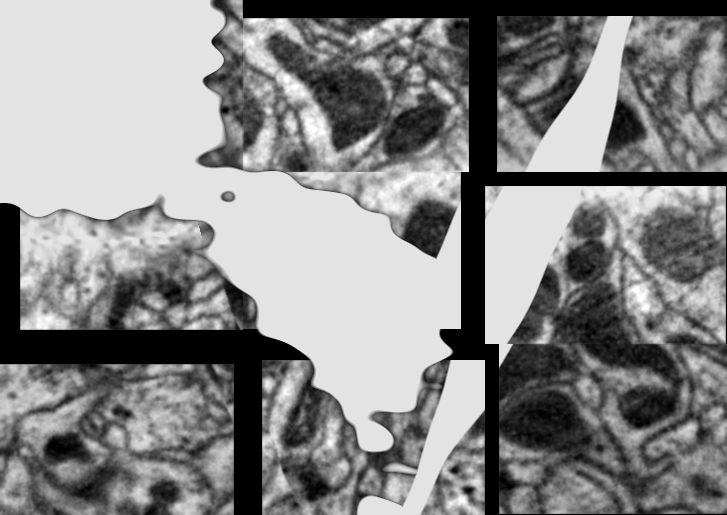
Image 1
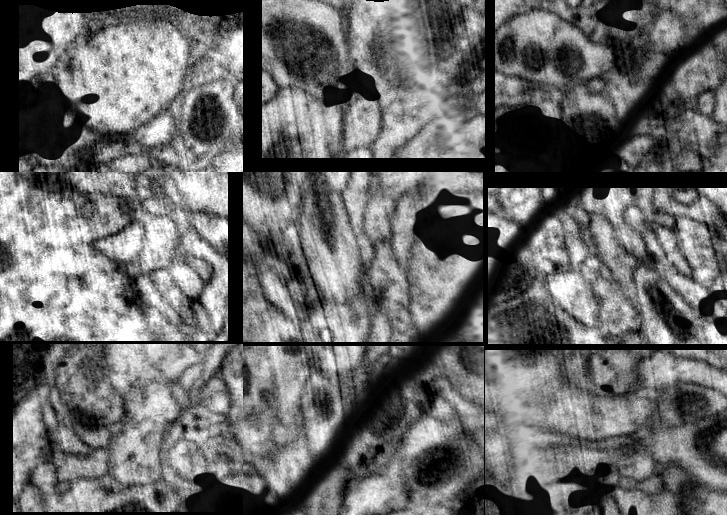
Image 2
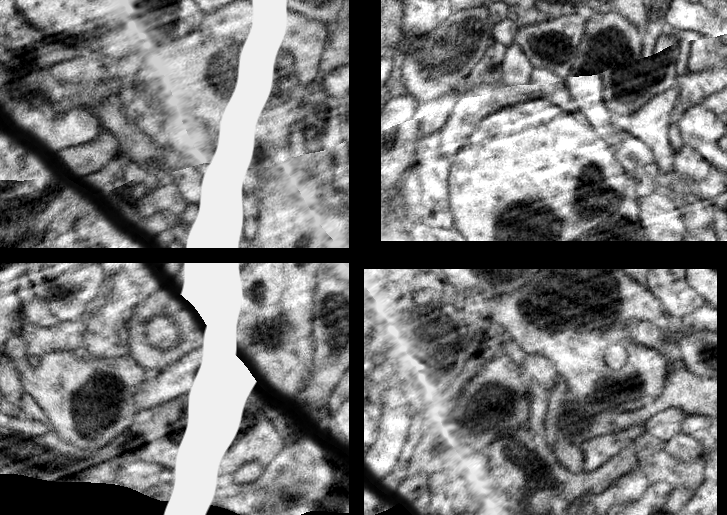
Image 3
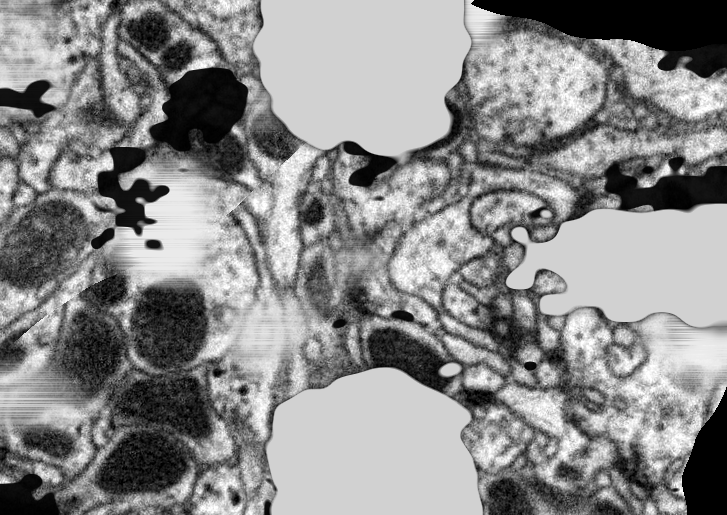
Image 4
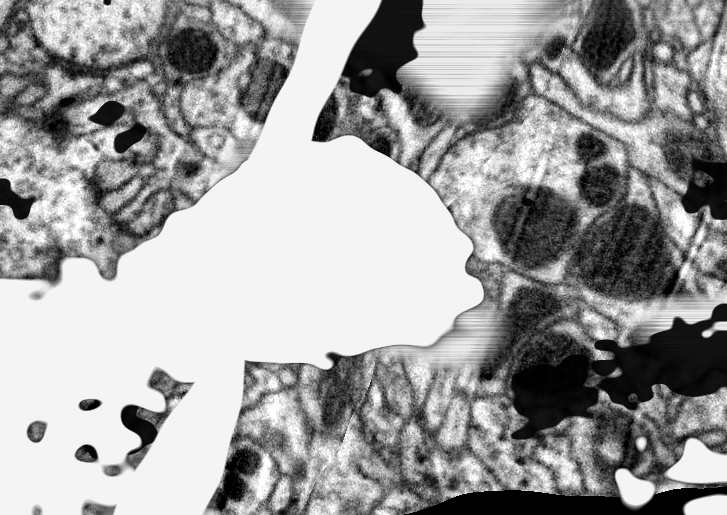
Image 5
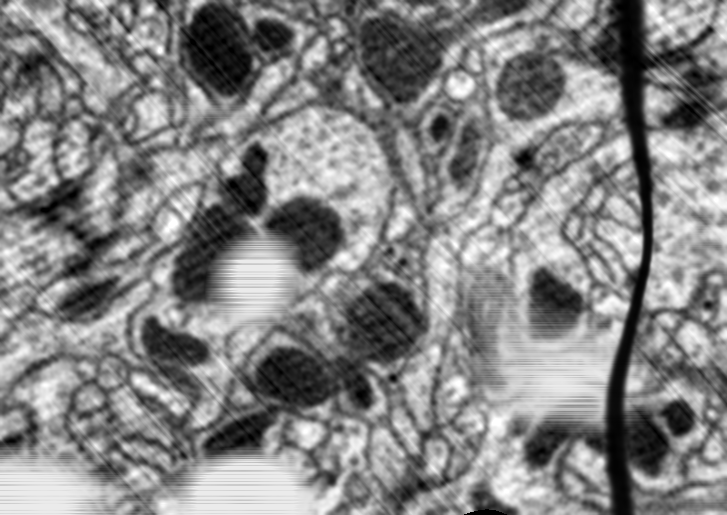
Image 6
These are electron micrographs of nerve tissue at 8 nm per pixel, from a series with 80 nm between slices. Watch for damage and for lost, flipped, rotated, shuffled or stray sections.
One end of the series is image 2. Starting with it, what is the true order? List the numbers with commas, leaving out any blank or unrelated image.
2, 3, 6, 5, 1, 4

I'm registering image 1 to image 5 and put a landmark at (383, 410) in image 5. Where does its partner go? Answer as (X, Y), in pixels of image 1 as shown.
(337, 454)

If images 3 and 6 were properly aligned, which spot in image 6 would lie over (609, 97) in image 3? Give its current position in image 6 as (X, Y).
(248, 90)

